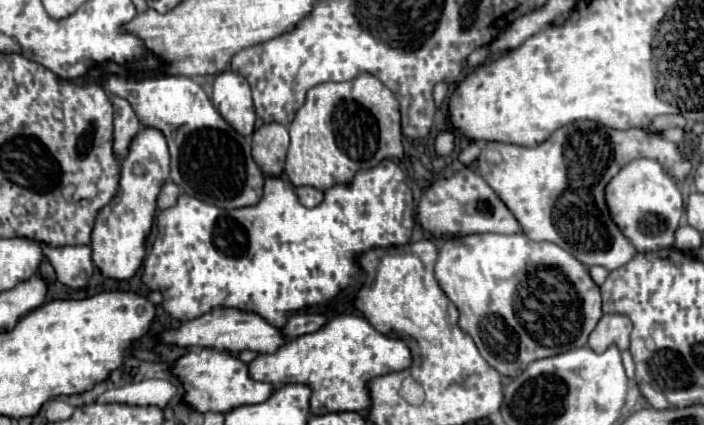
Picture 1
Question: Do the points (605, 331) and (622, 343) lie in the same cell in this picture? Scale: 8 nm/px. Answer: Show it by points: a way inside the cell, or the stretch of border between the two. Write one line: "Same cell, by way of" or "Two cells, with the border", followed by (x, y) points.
Same cell, by way of (623, 334)

